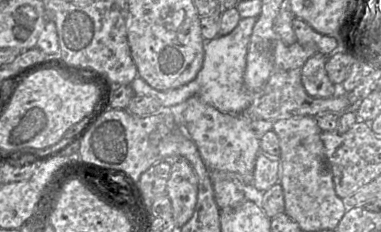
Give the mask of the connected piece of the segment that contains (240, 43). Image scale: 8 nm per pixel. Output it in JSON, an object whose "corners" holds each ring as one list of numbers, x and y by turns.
{"corners":[[256,17,241,18,238,25,229,34,218,35,216,38,206,41,203,65,197,76,189,83,175,89,159,91,137,76,130,84,135,95,157,98,165,110,174,110,177,105,191,96,199,96,205,103,220,112,242,113,254,100,261,96,261,91,250,91,244,84,248,45,256,19]]}

